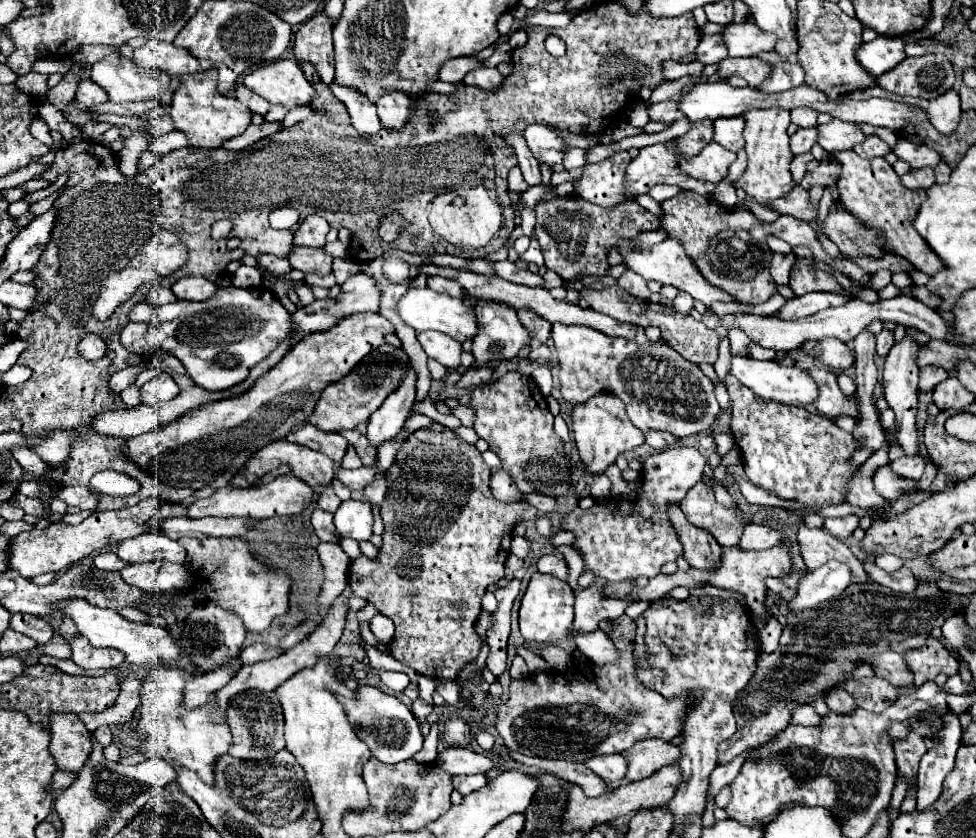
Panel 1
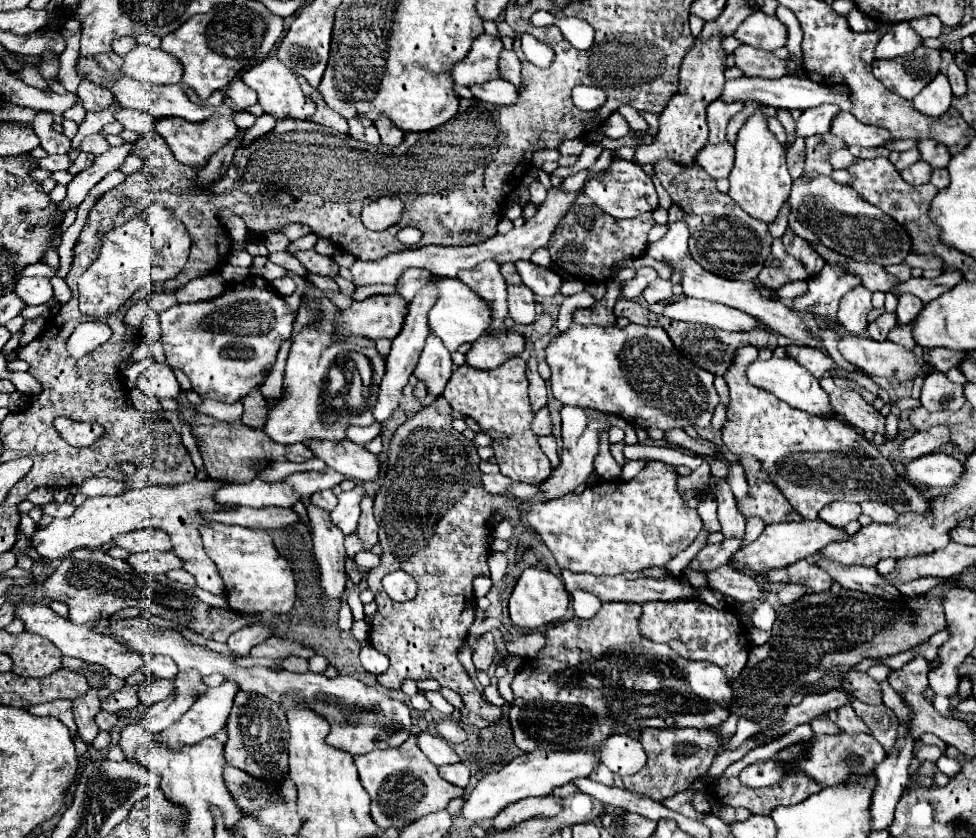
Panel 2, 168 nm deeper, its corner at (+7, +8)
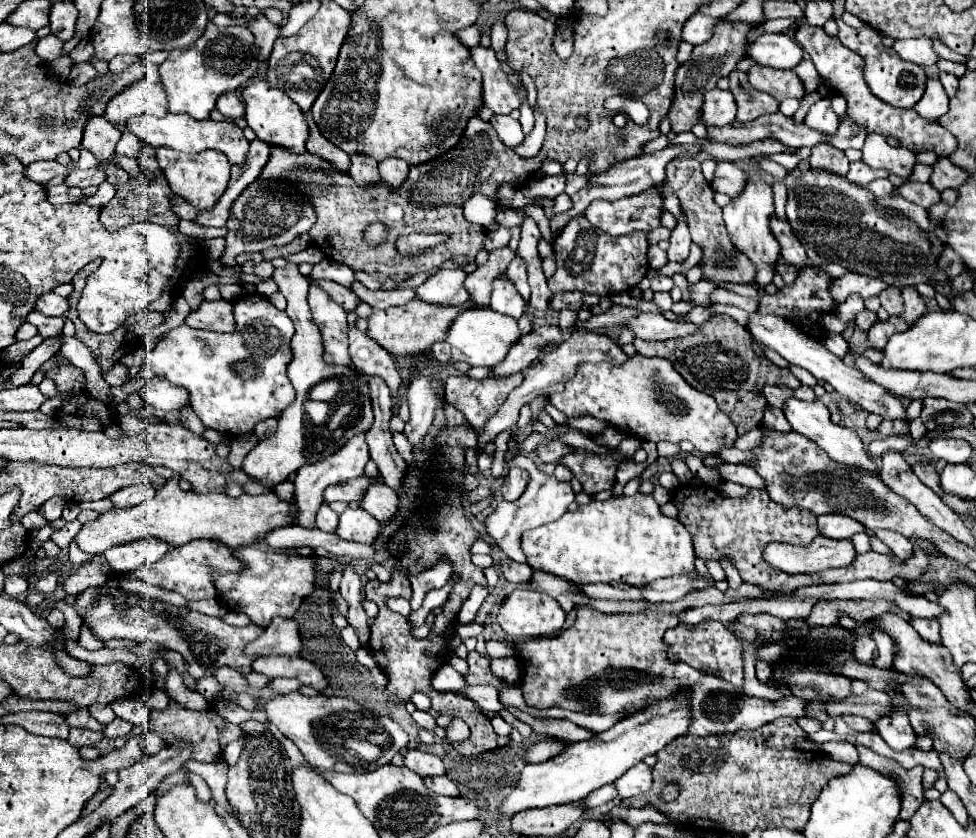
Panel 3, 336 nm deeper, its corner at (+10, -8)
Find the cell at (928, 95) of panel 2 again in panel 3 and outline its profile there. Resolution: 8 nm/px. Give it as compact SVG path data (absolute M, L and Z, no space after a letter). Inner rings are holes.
M927 80L927 90L923 98L915 104L915 110L919 116L931 122L937 122L949 110L949 98L939 80Z

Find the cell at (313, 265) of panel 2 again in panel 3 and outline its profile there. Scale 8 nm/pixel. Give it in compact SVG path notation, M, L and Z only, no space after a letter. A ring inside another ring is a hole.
M311 280L311 284L319 286L321 290L325 290L331 296L331 300L335 300L345 310L355 310L355 306L359 302L357 296L353 294L353 290L337 284L337 282L331 282L331 280Z

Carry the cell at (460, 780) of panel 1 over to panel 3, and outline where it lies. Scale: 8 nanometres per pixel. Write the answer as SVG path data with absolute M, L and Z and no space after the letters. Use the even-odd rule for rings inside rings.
M433 776L433 778L425 778L425 786L429 790L433 790L435 794L443 794L443 796L459 796L459 788L457 784L449 778L449 776Z

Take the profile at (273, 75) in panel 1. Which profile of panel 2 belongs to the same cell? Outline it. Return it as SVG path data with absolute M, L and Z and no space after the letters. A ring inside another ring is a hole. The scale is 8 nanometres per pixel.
M266 58L262 64L250 68L248 72L242 74L242 82L258 94L258 104L264 108L266 114L270 114L274 118L306 120L312 116L312 112L316 112L314 102L308 96L304 96L304 92L300 90L296 76L284 64L280 64L278 58Z

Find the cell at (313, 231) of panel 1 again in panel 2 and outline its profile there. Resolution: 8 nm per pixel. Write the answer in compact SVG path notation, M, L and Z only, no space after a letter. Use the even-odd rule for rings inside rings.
M268 234L268 236L264 236L264 246L268 248L268 252L272 254L272 252L282 252L282 250L286 250L286 246L290 244L290 240L284 236L284 234Z

